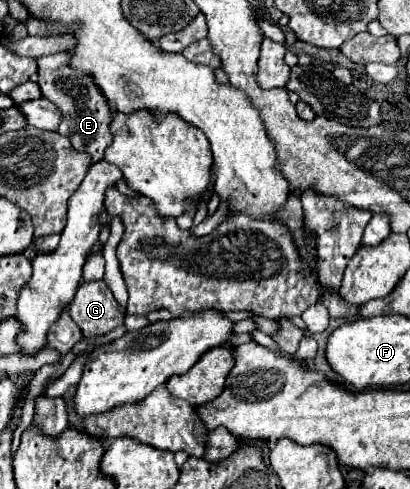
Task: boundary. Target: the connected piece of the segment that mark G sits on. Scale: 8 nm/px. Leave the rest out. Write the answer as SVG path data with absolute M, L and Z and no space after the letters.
M98 280L84 282L80 290L76 290L76 298L70 306L70 316L80 326L84 338L96 338L122 324L126 308L116 302L106 282Z

